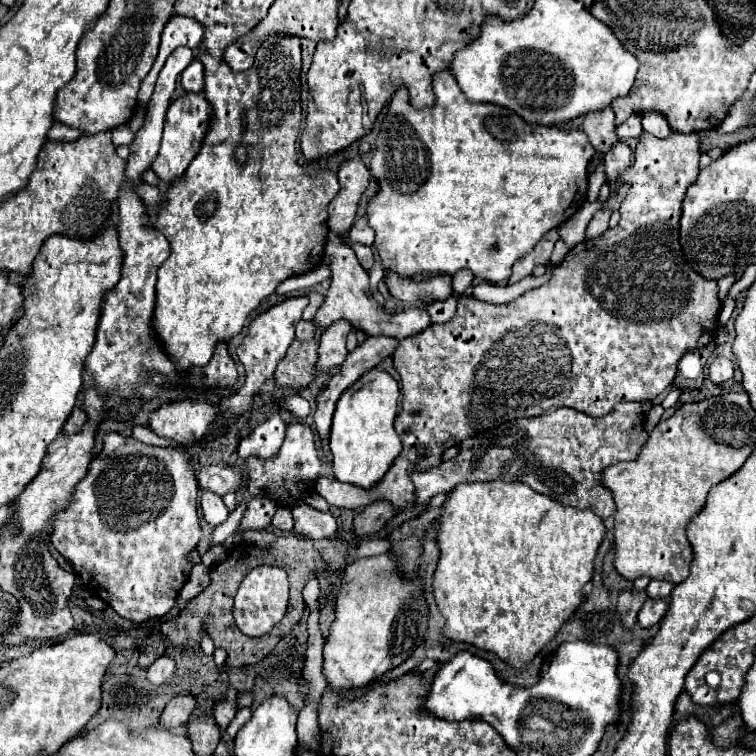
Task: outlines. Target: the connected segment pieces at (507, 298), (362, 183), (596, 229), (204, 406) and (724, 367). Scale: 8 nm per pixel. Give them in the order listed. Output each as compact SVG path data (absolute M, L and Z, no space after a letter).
M550 264L547 267L546 273L540 276L540 278L526 276L526 278L522 278L520 282L510 284L510 286L492 284L492 282L480 282L480 284L476 284L476 286L472 288L472 298L491 304L506 304L506 302L512 302L512 300L516 300L518 296L522 296L526 290L536 288L536 286L542 286L544 282L548 282L555 267L556 265Z
M346 160L338 168L340 192L328 204L328 228L332 232L346 234L354 222L358 200L368 188L370 170L364 166L362 160Z
M600 210L600 212L596 212L596 216L590 220L590 224L586 228L586 240L598 238L608 228L610 214L612 214L612 210Z
M178 400L170 404L162 404L158 410L150 414L150 430L166 440L174 440L178 444L188 444L192 440L202 438L210 424L218 414L216 404L208 404L204 400Z
M716 358L712 364L710 364L710 380L714 382L714 384L720 384L720 382L726 382L726 380L730 380L732 378L732 374L734 374L734 364L732 364L732 360L728 360L728 358Z

